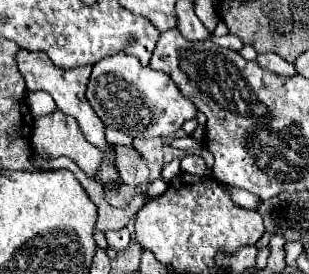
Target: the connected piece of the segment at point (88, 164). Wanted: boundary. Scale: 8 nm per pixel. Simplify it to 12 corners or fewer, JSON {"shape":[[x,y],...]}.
{"shape":[[36,117],[32,145],[44,157],[70,157],[96,179],[102,153],[74,117]]}

